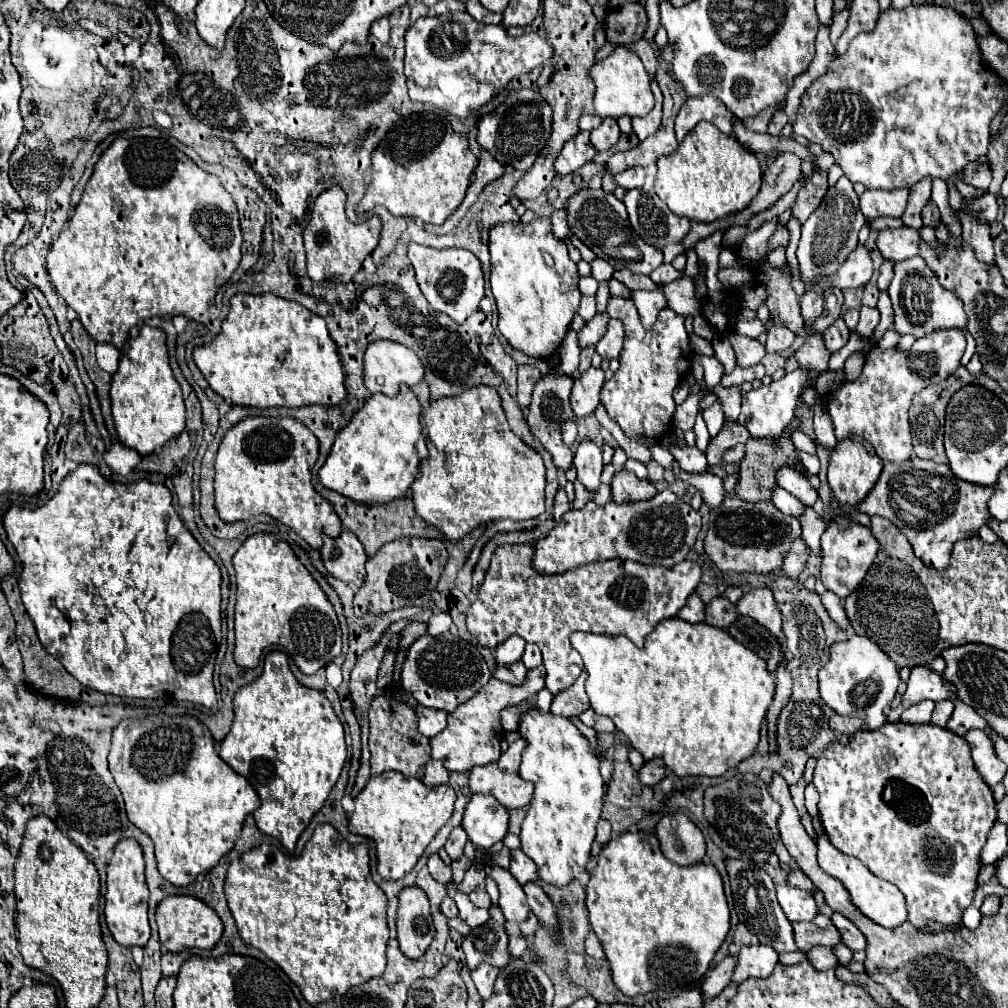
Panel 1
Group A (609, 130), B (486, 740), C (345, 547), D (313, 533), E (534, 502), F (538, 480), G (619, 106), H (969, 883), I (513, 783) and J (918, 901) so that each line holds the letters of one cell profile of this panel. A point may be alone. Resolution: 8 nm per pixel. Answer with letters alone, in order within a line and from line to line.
A
B
C
D
E F
G
H J
I

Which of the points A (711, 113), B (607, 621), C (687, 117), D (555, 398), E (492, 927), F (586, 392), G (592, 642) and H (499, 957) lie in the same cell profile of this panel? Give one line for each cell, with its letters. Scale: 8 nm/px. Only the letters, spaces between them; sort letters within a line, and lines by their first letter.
A C
B
D
E H
F
G

